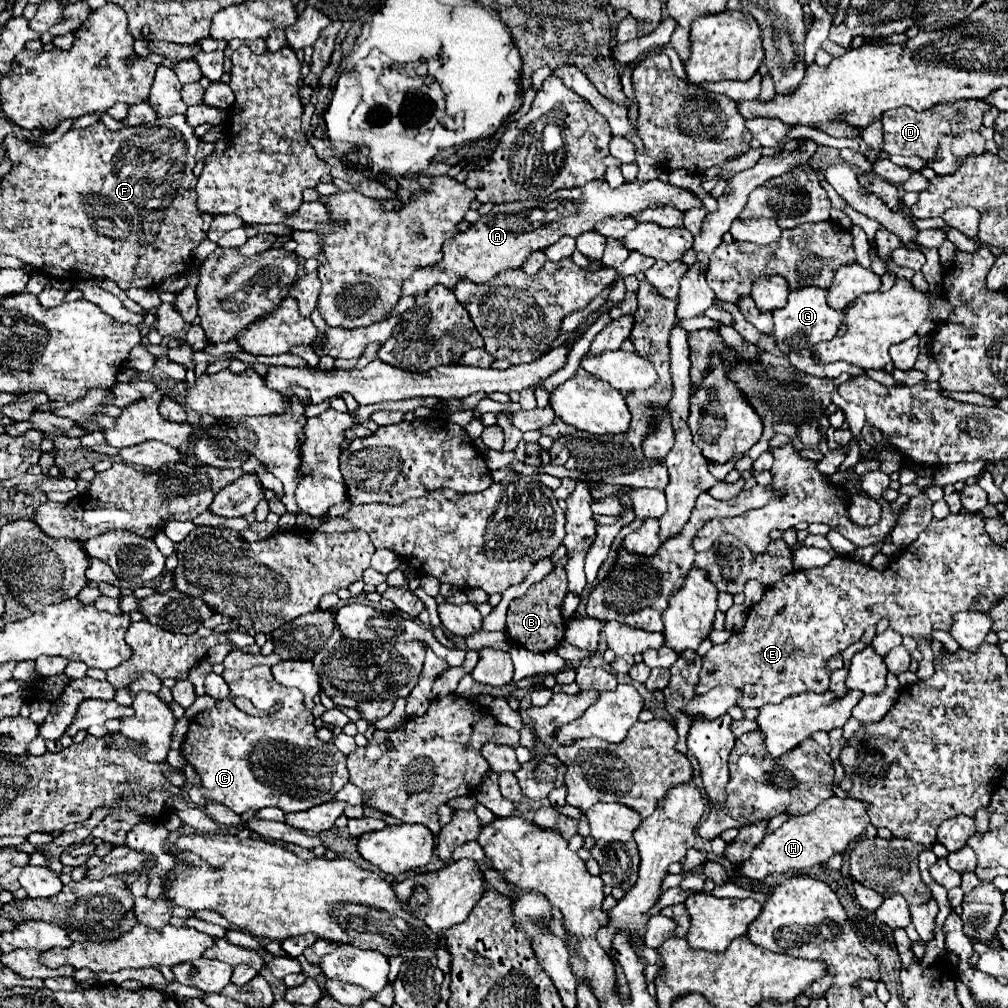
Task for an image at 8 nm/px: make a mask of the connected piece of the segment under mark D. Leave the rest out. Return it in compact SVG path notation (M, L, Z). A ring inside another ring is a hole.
M958 100L958 102L942 102L930 110L916 112L912 108L898 108L884 114L884 150L888 154L900 156L920 156L922 160L932 160L936 156L936 140L946 132L978 132L982 126L982 116L986 110L992 110L984 100Z

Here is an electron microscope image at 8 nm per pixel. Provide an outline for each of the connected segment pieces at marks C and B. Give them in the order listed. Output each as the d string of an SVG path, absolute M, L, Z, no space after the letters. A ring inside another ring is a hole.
M256 666L240 672L224 670L222 678L228 682L228 688L234 696L250 698L250 702L258 710L266 710L268 714L254 718L238 710L232 700L220 700L212 710L204 710L190 720L190 728L182 744L182 756L196 770L202 784L186 788L188 798L196 806L204 806L204 802L208 800L218 802L228 806L236 814L244 814L248 808L260 810L264 806L276 806L282 812L300 812L316 804L330 802L336 792L348 782L346 756L332 742L320 742L316 738L316 728L312 724L314 716L304 706L304 694L296 688L284 688L282 684L276 684L268 666Z
M568 556L560 558L554 564L554 570L540 580L538 584L532 584L528 592L522 598L516 598L508 606L508 618L506 618L506 634L514 644L522 644L530 652L548 652L554 650L566 632L566 622L562 618L562 602L568 594L568 582L566 582L566 562Z

